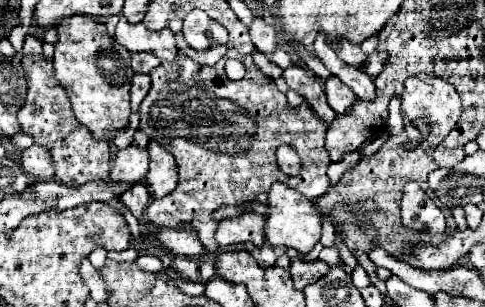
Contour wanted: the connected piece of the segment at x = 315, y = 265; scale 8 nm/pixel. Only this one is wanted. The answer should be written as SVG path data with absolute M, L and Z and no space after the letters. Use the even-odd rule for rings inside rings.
M291 258L291 278L297 290L303 290L307 284L319 280L323 274L327 274L329 264L325 264L323 260L315 260L315 262L301 262L297 258Z

